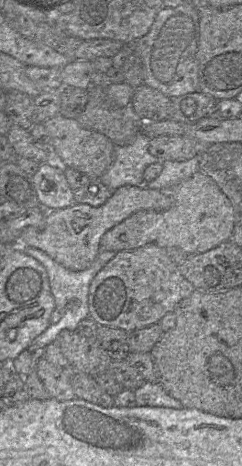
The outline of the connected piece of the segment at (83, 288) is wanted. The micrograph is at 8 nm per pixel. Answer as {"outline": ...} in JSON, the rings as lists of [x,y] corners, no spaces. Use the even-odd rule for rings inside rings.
{"outline":[[[29,246],[20,247],[27,255],[33,257],[44,266],[48,274],[50,289],[56,306],[55,308],[64,310],[64,314],[61,317],[61,319],[57,323],[49,325],[49,327],[43,333],[38,335],[33,341],[33,344],[35,344],[36,346],[46,347],[47,345],[51,344],[56,340],[57,335],[62,330],[76,331],[80,321],[89,317],[88,296],[90,284],[94,277],[97,275],[97,273],[111,259],[114,258],[117,252],[101,250],[94,262],[90,265],[90,267],[82,271],[72,271],[58,264],[56,261],[54,261],[50,256],[48,256],[44,251],[40,249],[36,249]],[[70,301],[75,301],[74,310],[70,308],[70,310],[66,310],[65,312],[65,305],[68,304]]]}

